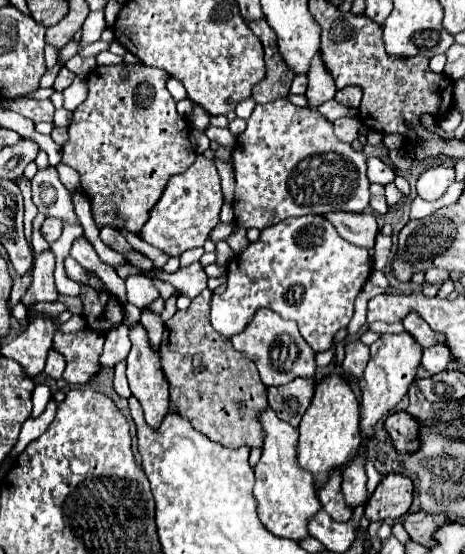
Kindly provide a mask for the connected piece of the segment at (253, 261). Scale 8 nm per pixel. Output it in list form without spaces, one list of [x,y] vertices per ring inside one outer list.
[[[324,216],[282,220],[264,228],[260,238],[228,264],[226,290],[212,298],[212,326],[230,338],[246,328],[258,308],[270,308],[284,320],[294,320],[314,352],[324,352],[332,346],[334,334],[352,320],[354,300],[370,272],[368,250],[340,238]]]

